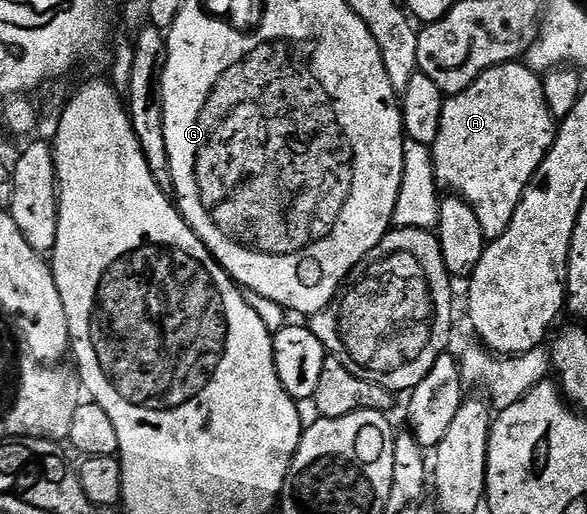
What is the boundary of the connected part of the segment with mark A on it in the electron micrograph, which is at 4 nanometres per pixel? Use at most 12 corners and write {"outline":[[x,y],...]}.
{"outline":[[528,63],[442,106],[442,189],[498,240],[555,121]]}

